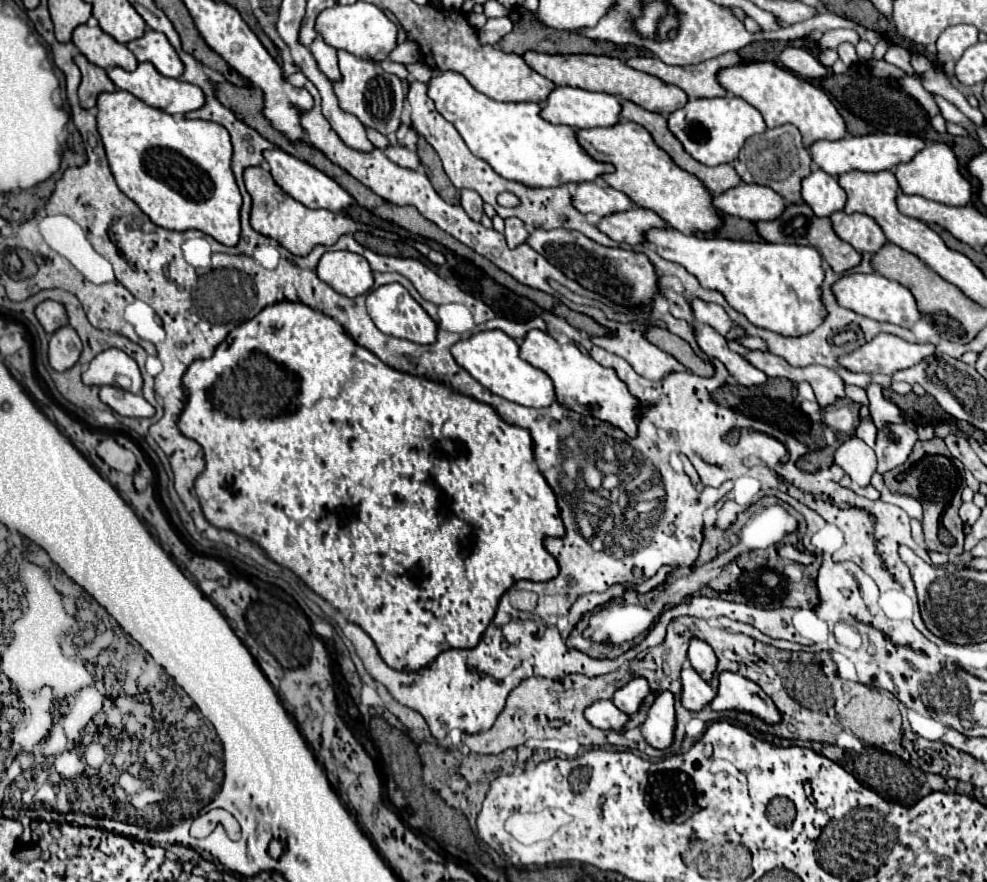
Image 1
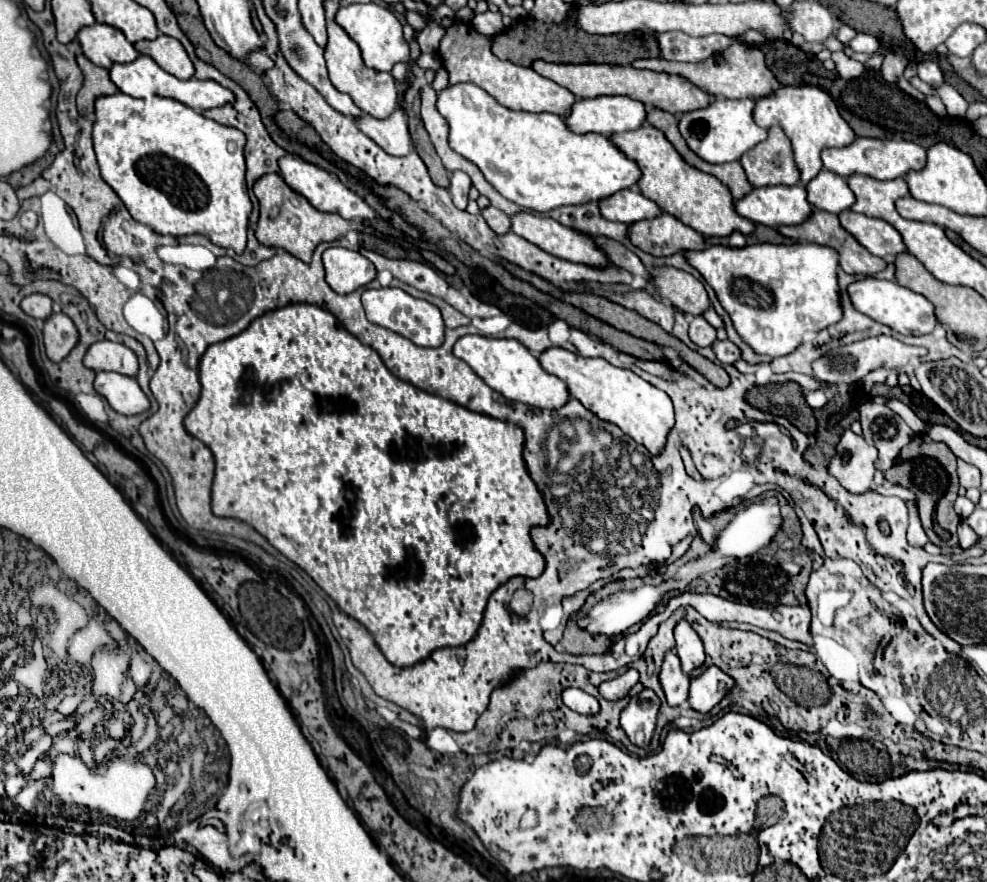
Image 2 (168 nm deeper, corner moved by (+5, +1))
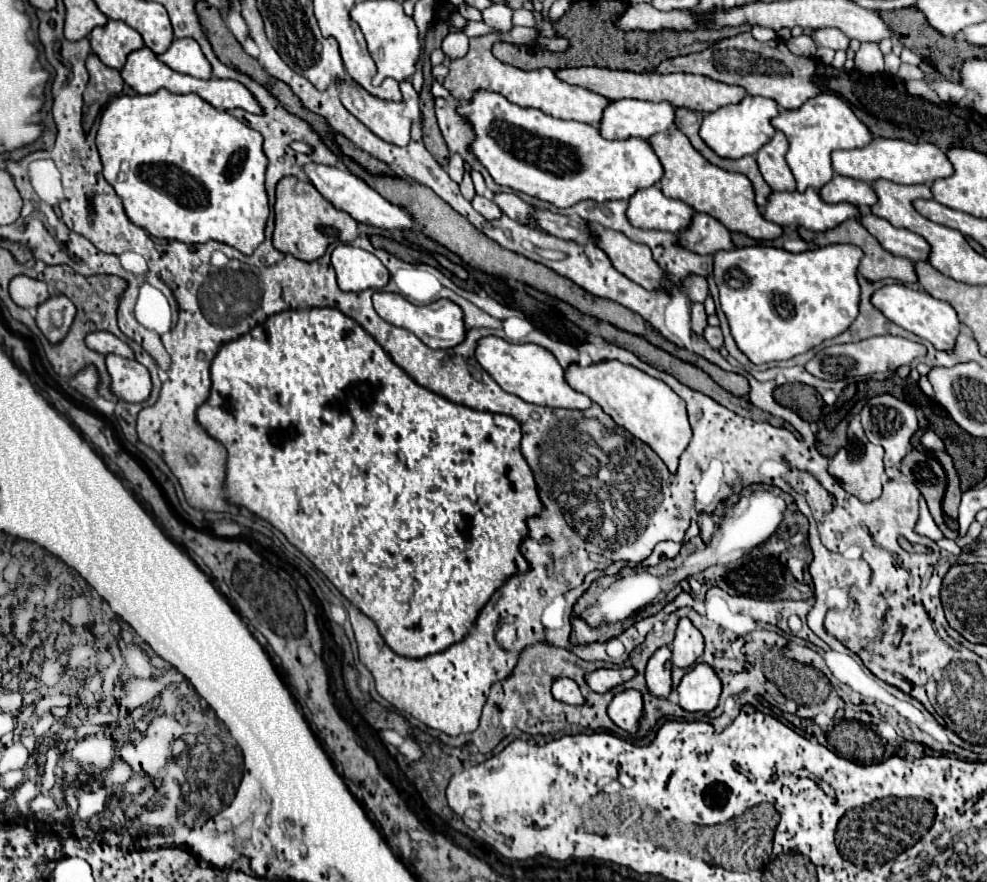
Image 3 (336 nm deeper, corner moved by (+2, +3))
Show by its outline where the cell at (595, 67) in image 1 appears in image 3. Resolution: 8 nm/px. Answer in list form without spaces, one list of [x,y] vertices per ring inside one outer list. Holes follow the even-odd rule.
[[[577,67],[577,69],[557,69],[555,75],[569,85],[577,85],[587,91],[595,91],[609,101],[617,101],[617,99],[625,99],[625,97],[645,99],[645,101],[667,101],[673,107],[685,107],[685,109],[693,109],[693,111],[701,111],[701,113],[715,111],[723,105],[739,103],[745,97],[743,87],[725,85],[725,83],[713,81],[703,75],[689,75],[689,73],[659,75],[655,71],[633,73],[633,71],[615,71],[615,69],[601,69],[601,67]]]

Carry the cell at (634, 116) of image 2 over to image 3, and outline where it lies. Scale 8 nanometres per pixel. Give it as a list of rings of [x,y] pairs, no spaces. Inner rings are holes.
[[[619,99],[611,101],[603,109],[599,121],[599,133],[605,139],[647,139],[673,125],[675,107],[667,101],[651,103],[641,99]]]

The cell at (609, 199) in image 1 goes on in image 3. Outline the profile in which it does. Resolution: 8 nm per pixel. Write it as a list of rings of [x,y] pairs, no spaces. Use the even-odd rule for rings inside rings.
[[[653,185],[643,191],[637,191],[629,199],[625,215],[633,227],[669,229],[671,233],[677,233],[689,225],[693,209],[683,201],[665,197],[659,185]]]

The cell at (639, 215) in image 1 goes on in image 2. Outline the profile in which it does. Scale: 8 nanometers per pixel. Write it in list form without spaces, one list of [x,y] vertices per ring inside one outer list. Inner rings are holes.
[[[662,213],[656,219],[632,223],[630,239],[636,247],[654,257],[668,257],[684,251],[702,251],[706,247],[706,237],[702,233],[684,225],[670,213]]]

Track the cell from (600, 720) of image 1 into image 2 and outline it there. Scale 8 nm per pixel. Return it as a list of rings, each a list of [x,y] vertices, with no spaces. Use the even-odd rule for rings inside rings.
[[[564,689],[562,691],[562,701],[564,701],[566,707],[570,707],[572,711],[582,713],[582,715],[594,715],[600,709],[598,701],[582,689]]]

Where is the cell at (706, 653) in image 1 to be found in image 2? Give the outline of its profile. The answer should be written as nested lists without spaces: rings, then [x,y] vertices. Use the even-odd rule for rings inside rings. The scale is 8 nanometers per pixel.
[[[684,619],[678,621],[674,629],[674,637],[676,637],[676,653],[680,655],[682,671],[690,673],[692,669],[700,667],[704,663],[704,647],[698,633],[690,627],[690,623]]]

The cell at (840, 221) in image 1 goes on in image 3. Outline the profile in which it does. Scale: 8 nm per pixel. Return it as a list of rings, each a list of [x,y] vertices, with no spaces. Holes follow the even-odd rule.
[[[861,207],[861,217],[859,223],[881,243],[881,247],[885,251],[889,251],[891,255],[899,255],[911,261],[925,261],[929,255],[929,245],[927,241],[909,231],[909,229],[901,229],[901,227],[893,227],[889,221],[873,215],[867,207]]]

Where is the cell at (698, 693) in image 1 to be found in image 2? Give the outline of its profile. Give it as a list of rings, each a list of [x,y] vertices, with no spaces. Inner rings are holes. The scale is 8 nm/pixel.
[[[668,651],[664,655],[658,679],[662,683],[662,689],[664,689],[668,705],[682,705],[682,703],[686,703],[690,677],[682,673],[680,659],[678,659],[678,655],[674,651]]]

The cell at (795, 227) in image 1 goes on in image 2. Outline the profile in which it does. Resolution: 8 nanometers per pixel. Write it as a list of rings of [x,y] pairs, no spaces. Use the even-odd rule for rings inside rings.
[[[814,211],[812,217],[808,221],[804,221],[802,225],[790,225],[790,227],[780,227],[778,229],[782,235],[790,237],[790,239],[798,239],[798,241],[808,241],[808,243],[818,243],[818,245],[828,245],[832,249],[836,249],[840,253],[840,267],[850,273],[850,275],[874,275],[878,271],[882,271],[888,263],[872,253],[868,253],[866,247],[862,247],[854,235],[850,235],[838,221],[838,215],[828,213],[828,211]]]

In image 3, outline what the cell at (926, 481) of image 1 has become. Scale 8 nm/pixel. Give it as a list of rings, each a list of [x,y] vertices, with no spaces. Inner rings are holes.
[[[913,449],[903,457],[899,471],[907,479],[913,479],[913,483],[917,483],[921,495],[925,497],[925,501],[929,505],[931,517],[935,519],[935,523],[943,531],[943,535],[947,539],[957,539],[957,533],[949,531],[949,527],[945,525],[943,511],[941,511],[941,501],[943,501],[943,495],[947,489],[947,475],[945,475],[941,463],[935,457],[931,457],[929,453]]]

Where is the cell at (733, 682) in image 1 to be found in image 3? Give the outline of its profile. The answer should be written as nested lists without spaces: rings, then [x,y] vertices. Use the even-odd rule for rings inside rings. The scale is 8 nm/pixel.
[[[695,665],[679,683],[679,705],[685,711],[713,711],[721,695],[721,679],[711,665]]]

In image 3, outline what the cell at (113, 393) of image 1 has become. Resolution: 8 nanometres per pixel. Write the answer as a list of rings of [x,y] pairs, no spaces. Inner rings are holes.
[[[107,355],[107,371],[111,377],[111,391],[127,403],[143,403],[151,395],[151,379],[147,369],[135,359]]]

